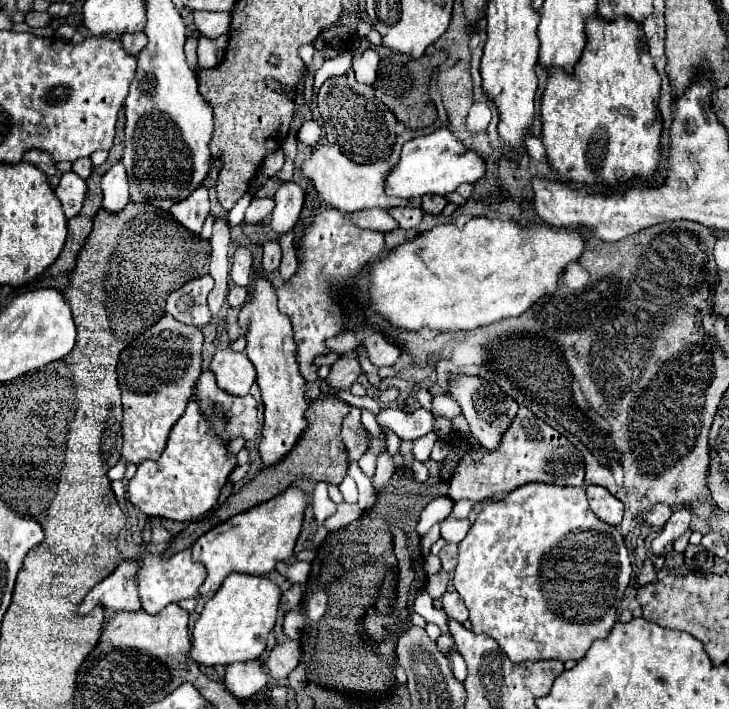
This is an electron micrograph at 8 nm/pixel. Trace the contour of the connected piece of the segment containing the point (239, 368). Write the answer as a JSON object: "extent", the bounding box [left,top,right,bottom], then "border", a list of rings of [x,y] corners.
{"extent":[210,349,256,395],"border":[[[232,349],[218,351],[210,363],[210,371],[216,375],[216,383],[230,395],[248,395],[252,383],[256,381],[256,371],[244,353],[234,353]]]}

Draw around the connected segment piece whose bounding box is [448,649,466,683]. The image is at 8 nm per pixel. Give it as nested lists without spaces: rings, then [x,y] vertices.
[[[452,649],[450,653],[448,653],[448,659],[452,661],[452,669],[454,669],[454,677],[462,683],[464,679],[466,679],[466,663],[464,663],[464,659],[458,655],[458,651],[456,649]]]

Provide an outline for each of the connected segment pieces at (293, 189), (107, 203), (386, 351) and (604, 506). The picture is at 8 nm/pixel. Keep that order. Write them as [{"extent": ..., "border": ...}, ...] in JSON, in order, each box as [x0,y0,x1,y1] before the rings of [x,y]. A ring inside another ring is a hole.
[{"extent":[270,183,304,235],"border":[[[282,183],[274,195],[274,211],[270,217],[270,229],[276,235],[284,235],[294,229],[300,219],[300,211],[304,205],[304,189],[298,183]]]},{"extent":[102,161,130,213],"border":[[[120,161],[102,177],[102,193],[104,193],[102,207],[112,213],[122,211],[126,207],[126,203],[130,201],[128,175]]]},{"extent":[362,333,400,369],"border":[[[374,333],[368,339],[364,339],[362,345],[366,347],[370,363],[378,369],[392,367],[396,363],[396,359],[400,357],[400,349],[394,343],[388,343],[380,333]]]},{"extent":[586,485,624,525],"border":[[[588,485],[586,487],[590,509],[596,513],[596,517],[608,525],[620,525],[622,521],[622,509],[624,505],[604,487],[598,485]]]}]

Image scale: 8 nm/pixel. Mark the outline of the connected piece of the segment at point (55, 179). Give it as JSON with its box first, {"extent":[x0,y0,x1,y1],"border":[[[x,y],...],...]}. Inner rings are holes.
{"extent":[22,151,62,189],"border":[[[26,151],[26,155],[24,155],[22,161],[38,167],[38,169],[48,177],[48,183],[50,183],[52,189],[58,187],[62,173],[56,169],[56,165],[54,165],[54,161],[50,159],[48,153],[44,153],[44,151]]]}

